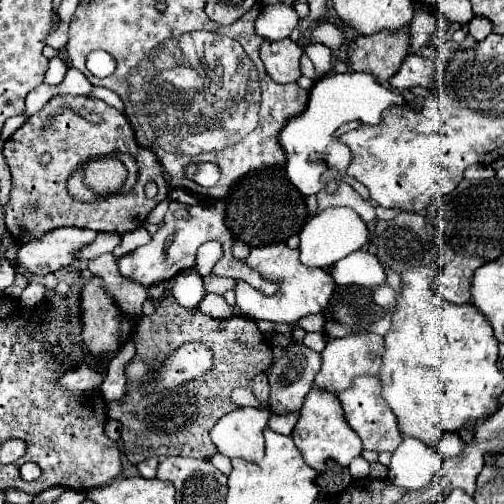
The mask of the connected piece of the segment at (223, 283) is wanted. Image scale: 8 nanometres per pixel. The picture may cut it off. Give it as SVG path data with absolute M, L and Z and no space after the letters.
M209 274L203 280L205 280L207 292L219 294L219 296L223 296L227 290L233 290L233 284L235 284L233 278L221 278L221 276L215 276L215 274Z

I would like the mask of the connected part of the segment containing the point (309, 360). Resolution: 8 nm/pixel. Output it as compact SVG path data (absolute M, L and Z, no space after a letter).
M293 342L285 354L273 360L269 370L271 412L285 414L299 410L303 398L313 388L321 366L321 354L301 342Z

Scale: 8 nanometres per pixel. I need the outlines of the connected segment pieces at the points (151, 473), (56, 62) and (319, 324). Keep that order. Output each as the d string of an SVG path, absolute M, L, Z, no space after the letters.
M147 458L147 460L143 460L141 464L137 464L137 470L139 470L139 474L141 474L143 478L155 478L155 474L157 474L157 464L159 464L157 458Z
M55 56L55 58L49 60L45 82L47 84L61 84L63 78L65 78L65 74L67 74L67 64L59 56Z
M321 314L305 316L305 318L301 318L301 320L297 322L297 326L303 328L303 330L307 330L307 332L323 332L323 324L325 324L325 320L323 320Z

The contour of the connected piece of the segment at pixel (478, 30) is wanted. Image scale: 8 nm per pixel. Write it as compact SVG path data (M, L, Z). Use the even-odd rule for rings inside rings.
M475 16L471 22L469 22L469 34L473 34L477 40L483 40L485 36L489 36L489 20L481 18L481 16Z

